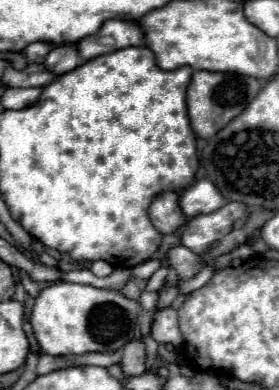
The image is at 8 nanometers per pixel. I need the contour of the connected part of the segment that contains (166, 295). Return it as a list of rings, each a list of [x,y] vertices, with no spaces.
[[[164,283],[162,285],[162,289],[158,291],[158,303],[156,303],[156,307],[154,307],[154,311],[158,311],[158,309],[166,309],[166,307],[170,307],[172,305],[172,301],[178,297],[178,285],[168,285],[168,283]]]

